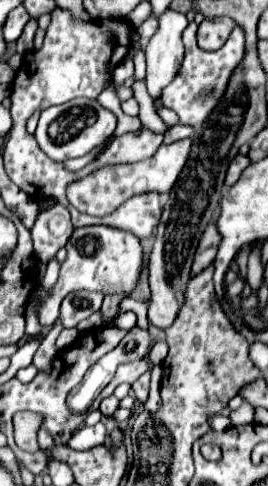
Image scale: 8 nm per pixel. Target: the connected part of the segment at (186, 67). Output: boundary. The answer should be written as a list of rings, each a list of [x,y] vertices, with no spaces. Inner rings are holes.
[[[193,22],[183,30],[183,36],[181,36],[183,44],[185,44],[183,64],[181,64],[177,76],[173,78],[173,82],[167,84],[161,92],[163,106],[175,110],[179,114],[181,124],[189,124],[189,126],[195,126],[195,124],[203,122],[205,116],[209,116],[209,112],[213,110],[213,104],[217,104],[217,100],[221,100],[221,96],[225,92],[225,84],[233,72],[233,66],[237,66],[245,56],[245,34],[241,32],[241,28],[235,26],[229,40],[225,42],[225,46],[215,52],[207,52],[197,46],[195,30],[197,28]]]

